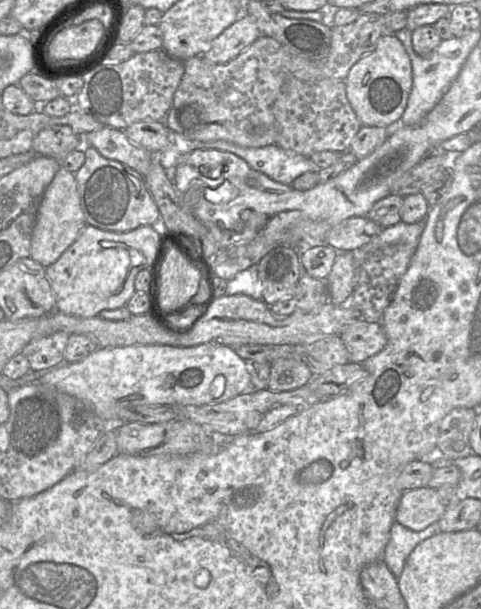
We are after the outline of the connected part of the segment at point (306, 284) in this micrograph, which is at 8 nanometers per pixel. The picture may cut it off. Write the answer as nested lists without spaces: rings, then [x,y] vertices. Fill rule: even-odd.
[[[302,272],[295,295],[270,305],[270,310],[275,316],[289,316],[298,310],[315,311],[329,301],[326,281]]]

